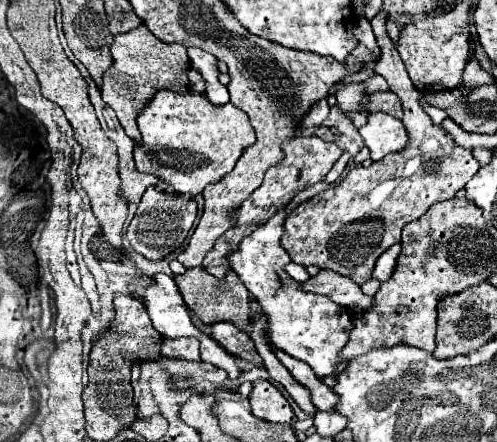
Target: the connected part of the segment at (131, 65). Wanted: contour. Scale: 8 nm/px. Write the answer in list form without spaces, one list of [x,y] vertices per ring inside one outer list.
[[[136,27],[128,33],[116,35],[114,43],[110,45],[112,53],[112,67],[104,73],[102,77],[102,99],[110,103],[110,107],[116,111],[118,121],[122,123],[124,131],[138,143],[140,141],[140,131],[136,125],[136,115],[148,103],[148,99],[154,97],[158,89],[172,89],[172,91],[188,91],[188,69],[190,69],[190,59],[188,53],[182,45],[170,45],[152,35],[146,27]]]

